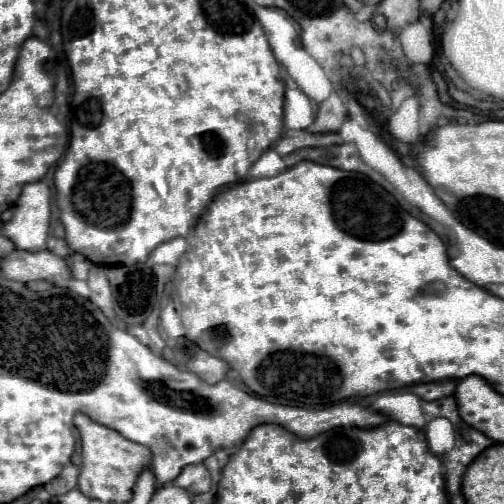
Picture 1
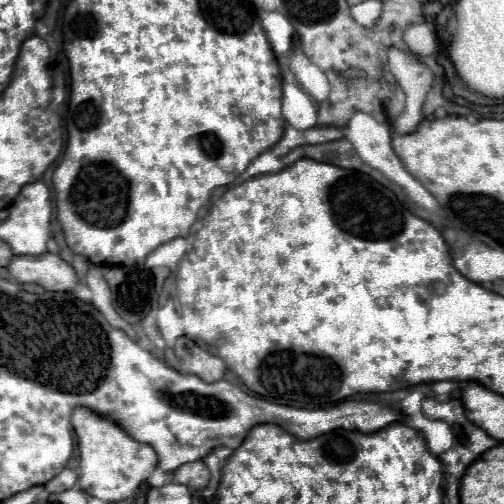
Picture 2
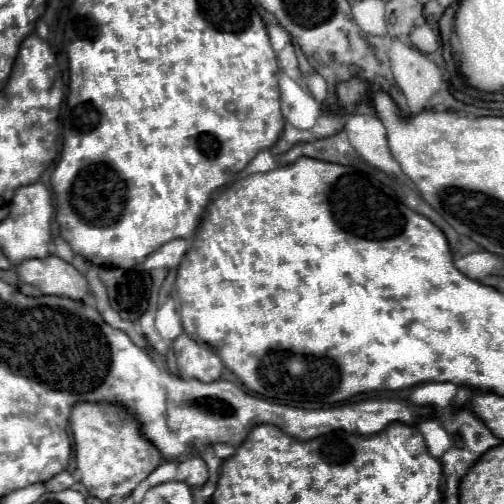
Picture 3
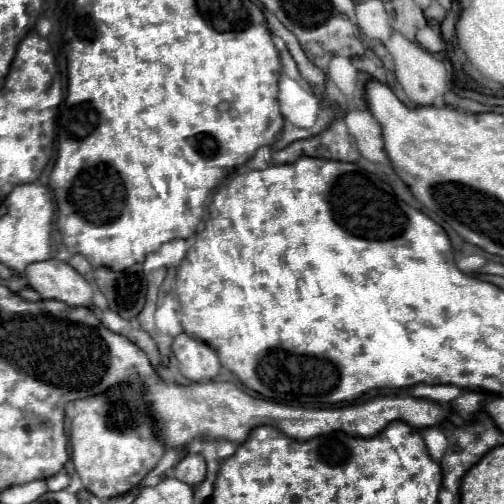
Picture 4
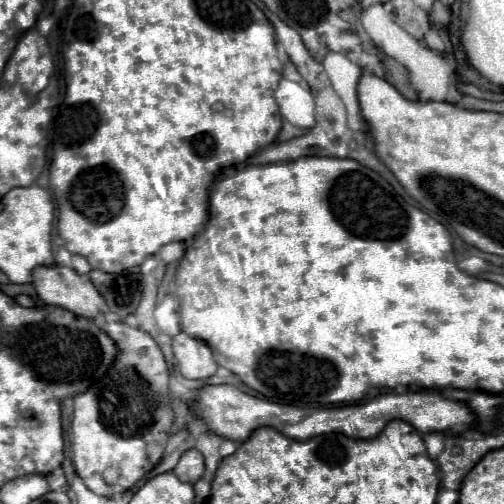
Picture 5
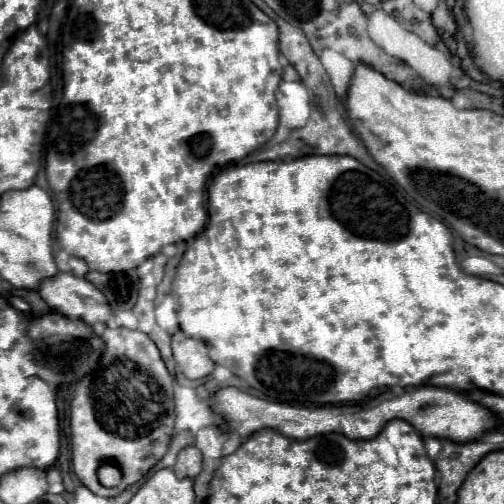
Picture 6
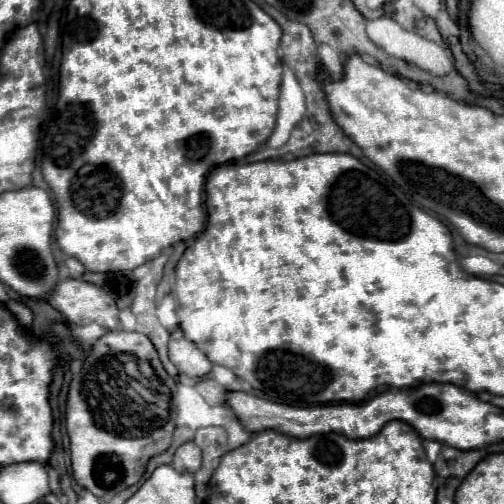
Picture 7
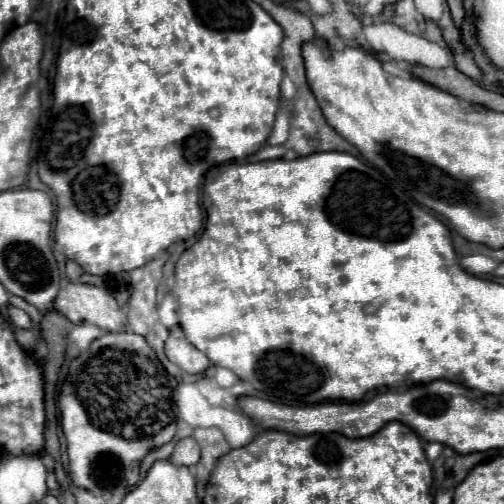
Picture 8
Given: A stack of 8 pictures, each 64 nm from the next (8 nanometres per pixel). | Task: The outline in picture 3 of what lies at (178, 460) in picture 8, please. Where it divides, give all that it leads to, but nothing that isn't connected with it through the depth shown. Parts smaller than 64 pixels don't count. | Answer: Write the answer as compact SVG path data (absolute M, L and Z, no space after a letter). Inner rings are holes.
M192 456L192 458L178 464L176 480L186 482L192 488L194 486L204 486L206 480L208 480L208 466L204 464L204 460L200 456Z

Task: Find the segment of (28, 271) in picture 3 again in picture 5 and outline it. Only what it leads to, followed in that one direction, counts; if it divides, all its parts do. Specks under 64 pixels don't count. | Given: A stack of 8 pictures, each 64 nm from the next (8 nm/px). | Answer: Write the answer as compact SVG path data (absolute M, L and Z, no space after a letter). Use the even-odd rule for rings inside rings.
M38 266L32 270L32 284L44 304L56 304L80 316L94 318L104 304L94 284L68 266Z

